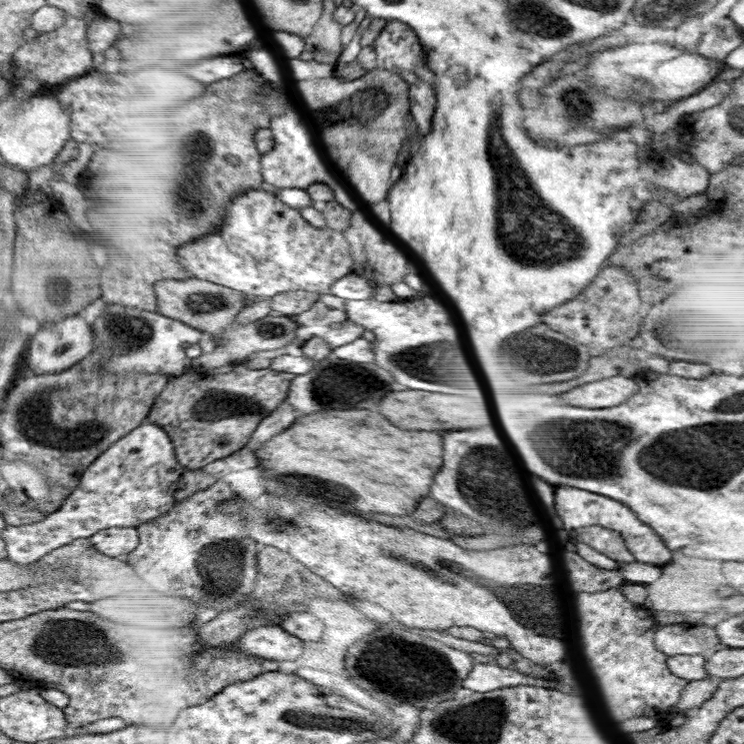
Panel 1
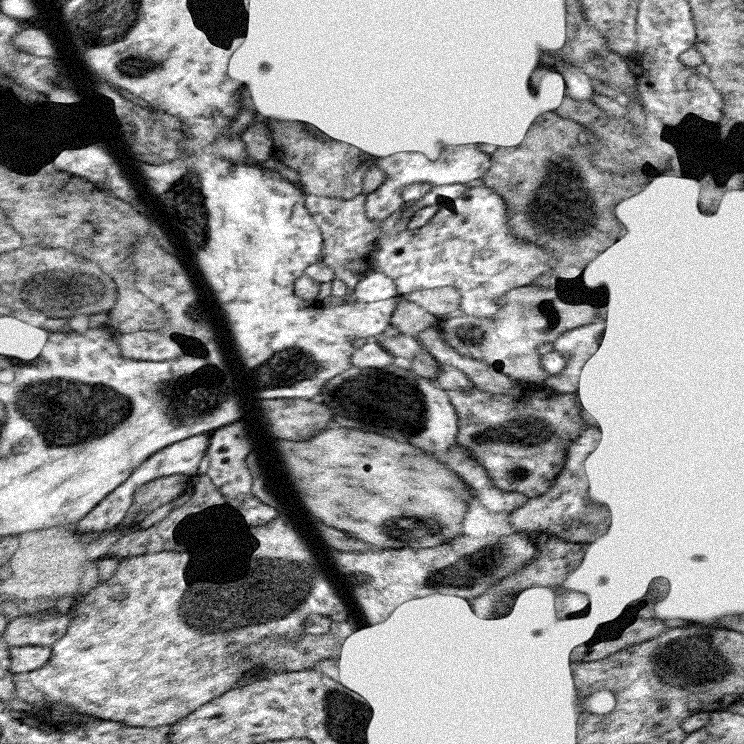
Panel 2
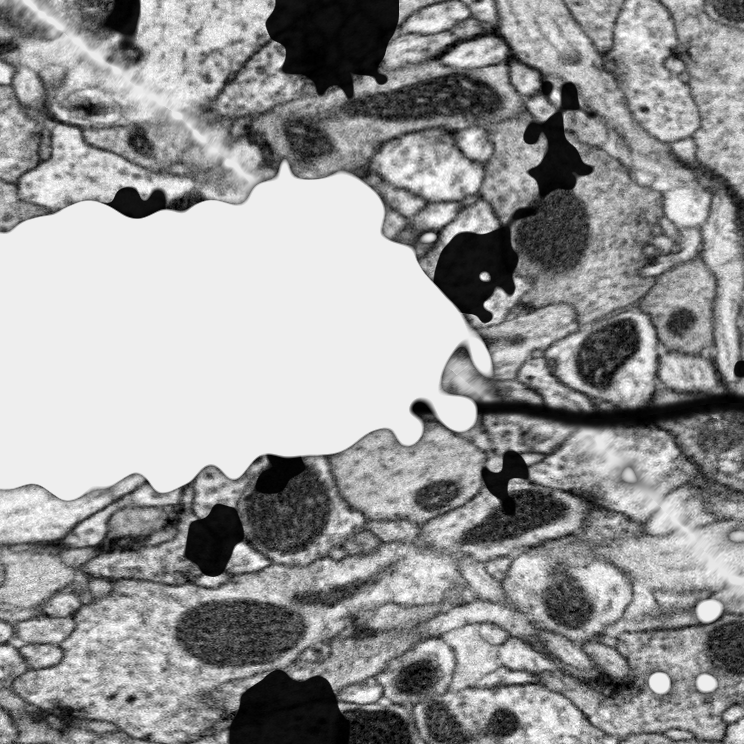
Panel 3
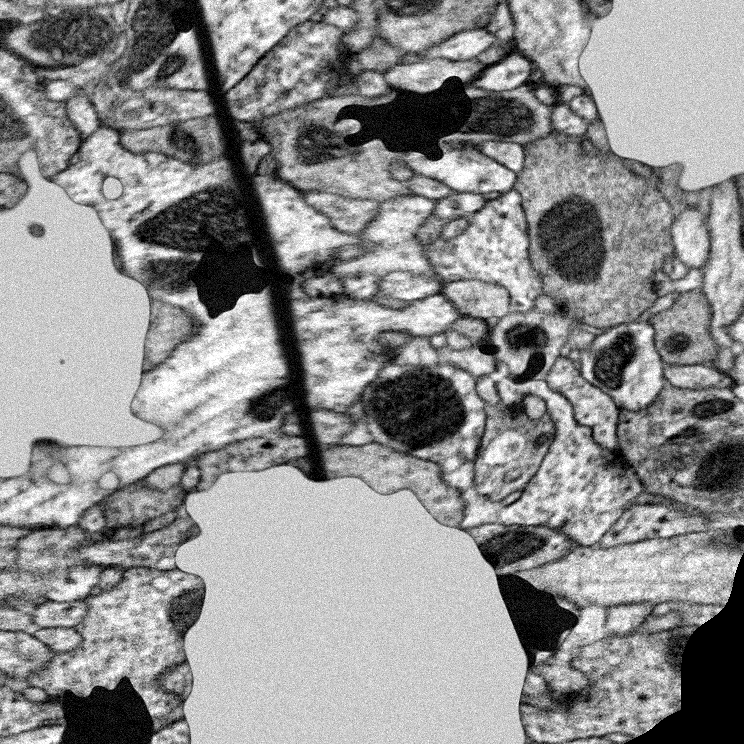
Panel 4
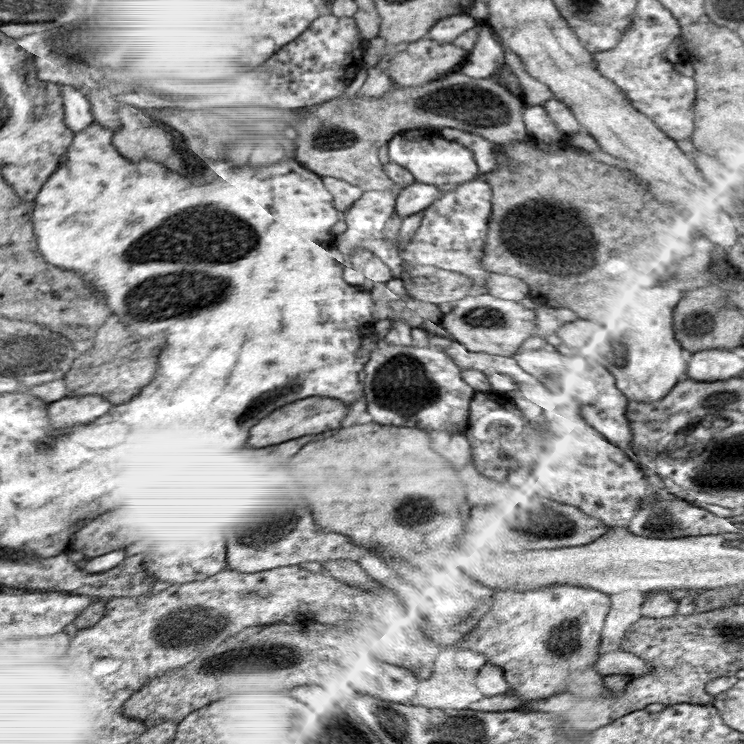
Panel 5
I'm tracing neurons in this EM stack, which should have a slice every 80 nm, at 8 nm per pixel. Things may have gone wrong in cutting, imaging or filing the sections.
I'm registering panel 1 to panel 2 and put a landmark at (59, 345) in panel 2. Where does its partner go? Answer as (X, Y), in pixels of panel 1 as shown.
(707, 392)

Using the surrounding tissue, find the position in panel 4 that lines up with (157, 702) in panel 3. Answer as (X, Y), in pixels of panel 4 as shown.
(148, 686)

